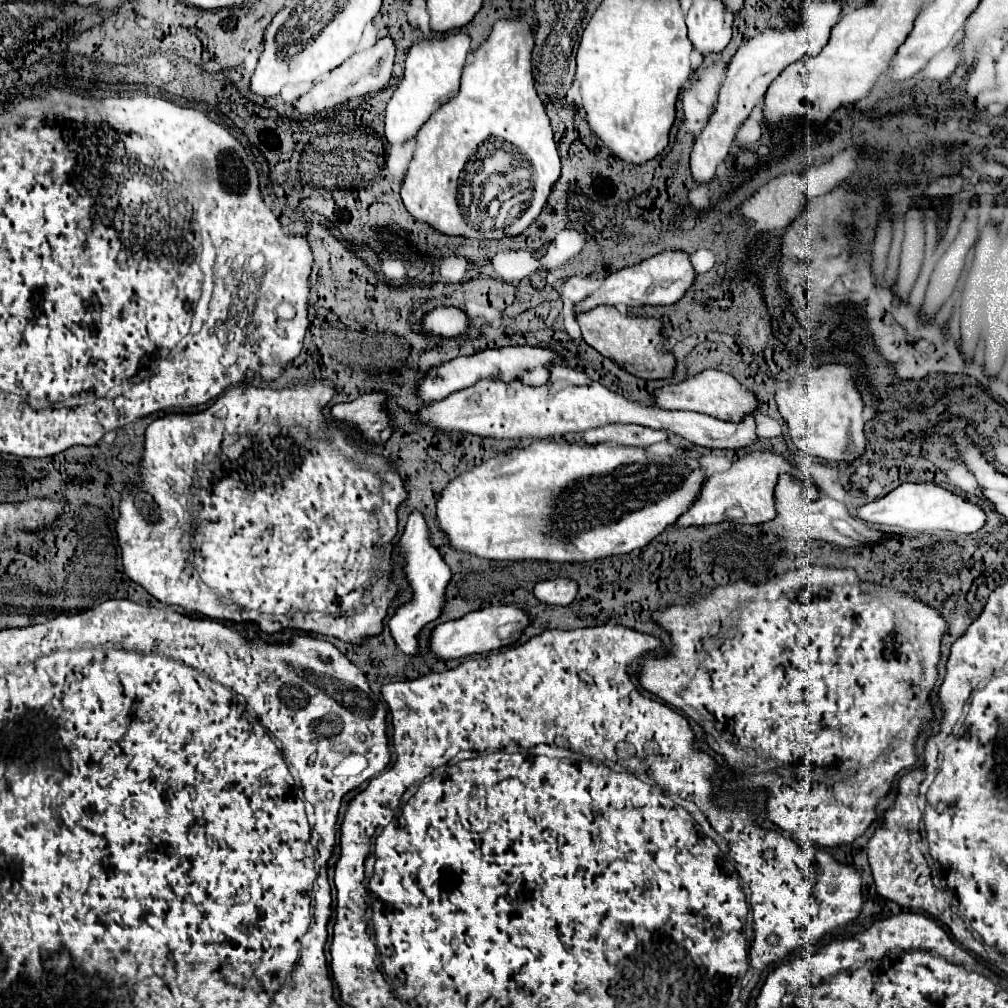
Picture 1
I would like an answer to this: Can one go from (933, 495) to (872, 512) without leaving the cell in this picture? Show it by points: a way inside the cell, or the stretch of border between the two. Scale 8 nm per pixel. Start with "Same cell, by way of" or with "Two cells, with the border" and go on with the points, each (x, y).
Same cell, by way of (901, 506)

